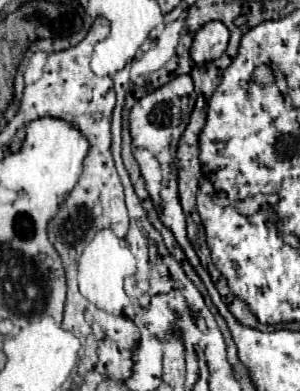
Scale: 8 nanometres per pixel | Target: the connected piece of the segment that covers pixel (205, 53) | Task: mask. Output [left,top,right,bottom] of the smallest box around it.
[191,21,229,63]

